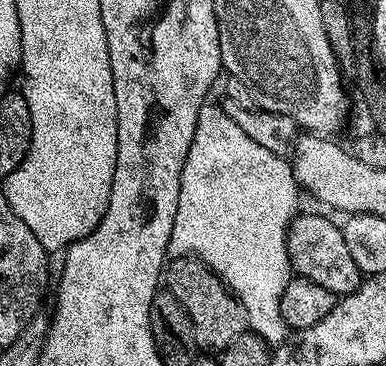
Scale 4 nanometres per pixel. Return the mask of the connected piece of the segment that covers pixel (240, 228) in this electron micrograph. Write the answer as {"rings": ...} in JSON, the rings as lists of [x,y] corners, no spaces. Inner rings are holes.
{"rings":[[[221,105],[200,107],[192,148],[188,148],[180,176],[180,200],[174,216],[172,249],[174,252],[188,248],[201,251],[214,267],[230,278],[231,286],[242,296],[240,304],[244,304],[246,309],[249,329],[274,348],[288,338],[288,327],[282,315],[284,288],[288,288],[292,277],[290,257],[286,251],[286,227],[295,213],[294,201],[298,194],[300,190],[294,181],[293,169],[283,155],[268,152],[268,148],[251,140],[240,129],[240,124],[222,111]]]}

